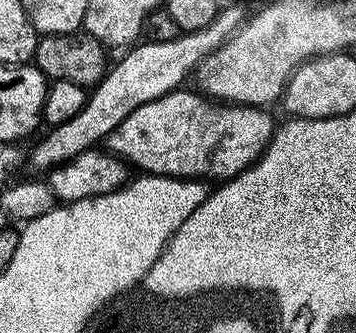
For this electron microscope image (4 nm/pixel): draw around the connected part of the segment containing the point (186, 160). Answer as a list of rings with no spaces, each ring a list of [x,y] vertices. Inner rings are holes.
[[[174,90],[151,102],[143,102],[133,116],[123,118],[103,144],[126,165],[138,164],[150,176],[176,176],[187,180],[224,182],[260,160],[271,142],[275,123],[261,106],[210,102],[202,95]],[[137,120],[137,140],[133,123]]]

